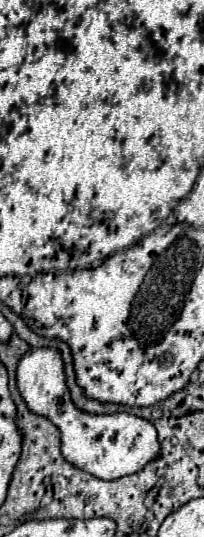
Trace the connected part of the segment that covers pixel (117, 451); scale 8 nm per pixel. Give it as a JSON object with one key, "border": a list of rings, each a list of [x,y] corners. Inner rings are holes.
{"border":[[[56,347],[30,349],[18,363],[16,385],[28,409],[36,415],[48,417],[60,429],[64,459],[94,477],[110,481],[138,473],[148,461],[156,457],[160,449],[154,425],[142,417],[128,413],[92,415],[80,411],[70,399],[62,355]]]}

